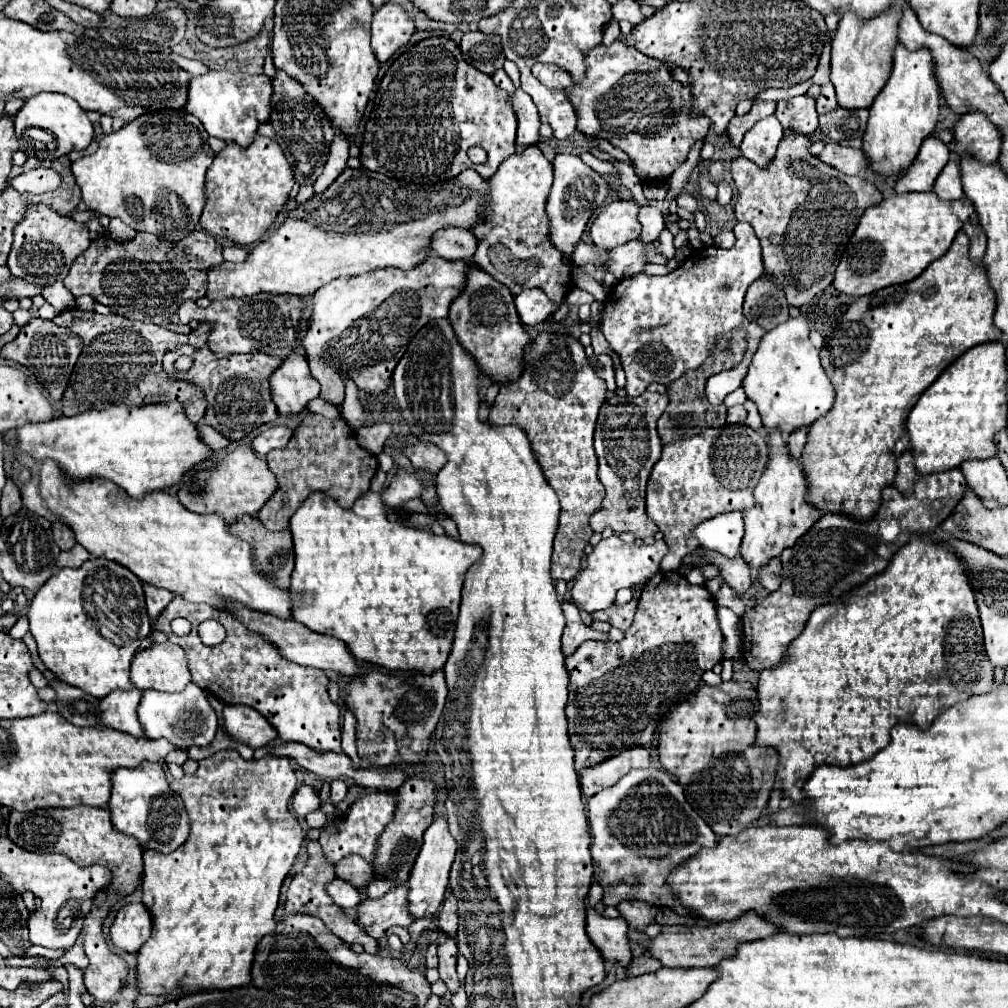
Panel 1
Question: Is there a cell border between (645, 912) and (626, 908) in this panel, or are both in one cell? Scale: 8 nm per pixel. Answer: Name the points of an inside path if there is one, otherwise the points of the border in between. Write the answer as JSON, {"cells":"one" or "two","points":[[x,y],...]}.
{"cells":"one","points":[[634,912]]}

